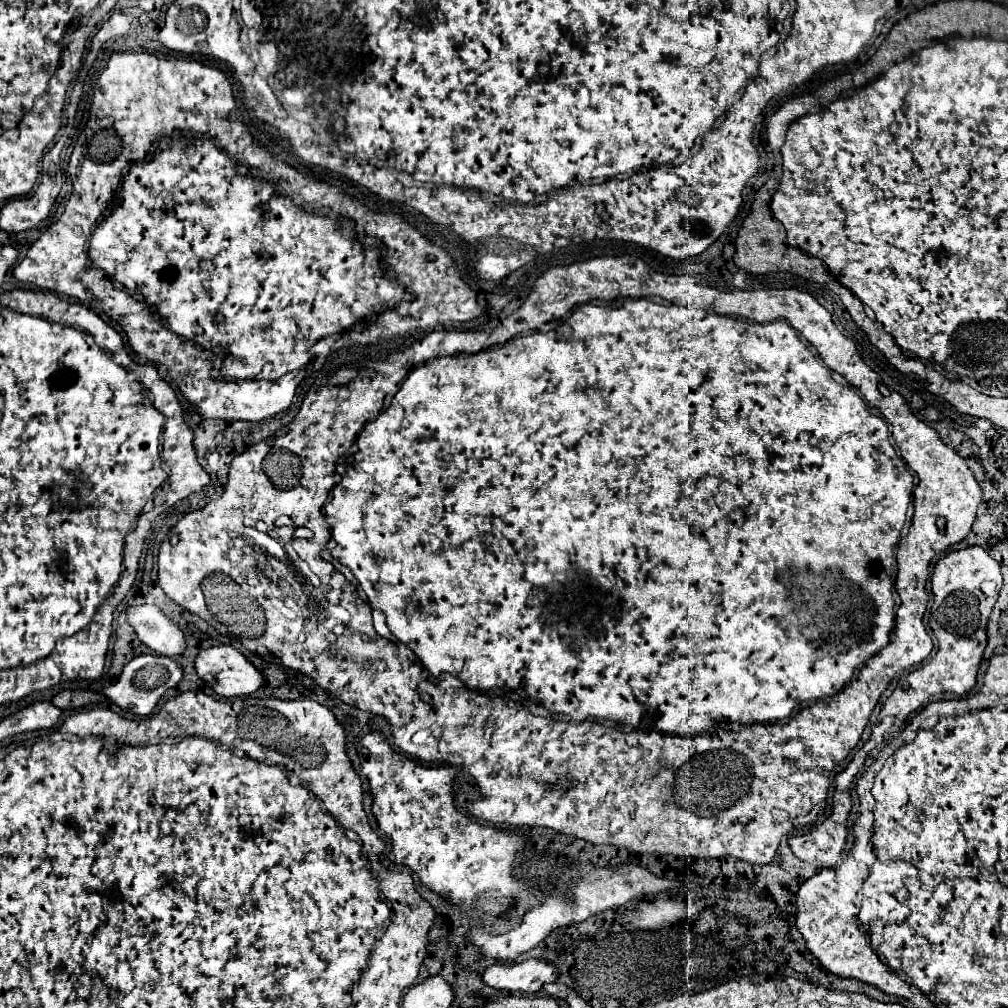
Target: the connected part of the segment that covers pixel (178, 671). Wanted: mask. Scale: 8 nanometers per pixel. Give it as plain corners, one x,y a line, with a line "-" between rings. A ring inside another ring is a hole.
147,654
147,656
135,656
125,668
123,674
119,676
119,680
109,686
105,690
105,696
115,702
117,706
121,706
123,710
129,710
137,716
147,716
155,710
157,702
161,700
161,696
175,688
183,678
183,668
181,664
177,664
175,660
167,658
167,656
155,656
155,654

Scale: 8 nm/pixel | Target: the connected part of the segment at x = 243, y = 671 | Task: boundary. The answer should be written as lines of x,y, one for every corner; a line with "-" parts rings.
233,646
201,650
195,668
199,678
211,684
211,688
225,698
253,694
265,682
261,672

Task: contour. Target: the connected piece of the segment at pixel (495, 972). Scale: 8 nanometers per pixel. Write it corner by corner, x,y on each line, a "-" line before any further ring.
529,958
515,964
493,964
485,970
483,980
487,986
497,990
515,990
533,994
543,988
547,982
555,982
559,976
557,968
551,962

